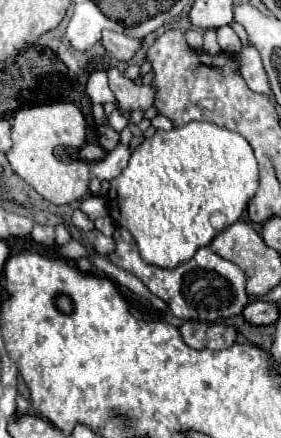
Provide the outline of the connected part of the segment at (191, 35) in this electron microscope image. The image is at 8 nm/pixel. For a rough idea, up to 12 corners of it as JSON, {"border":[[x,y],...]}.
{"border":[[198,30],[184,34],[190,50],[202,50],[202,34]]}

